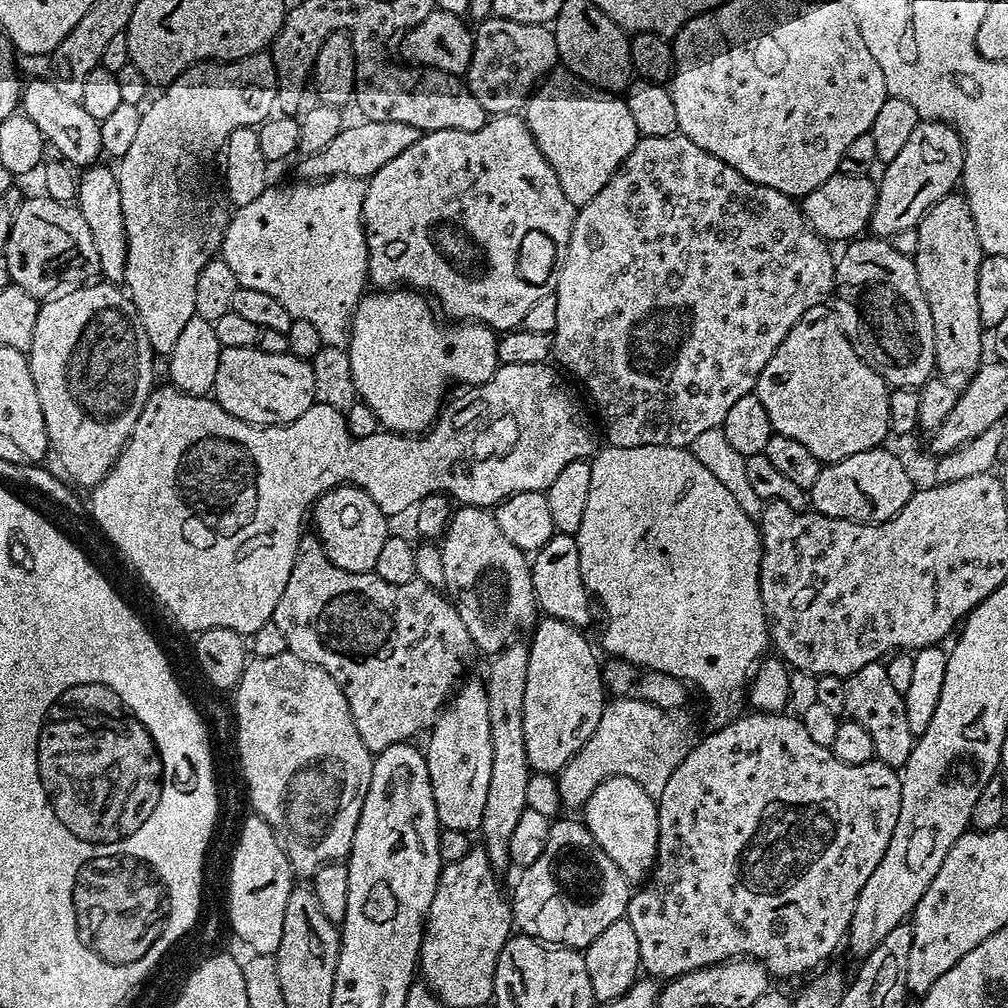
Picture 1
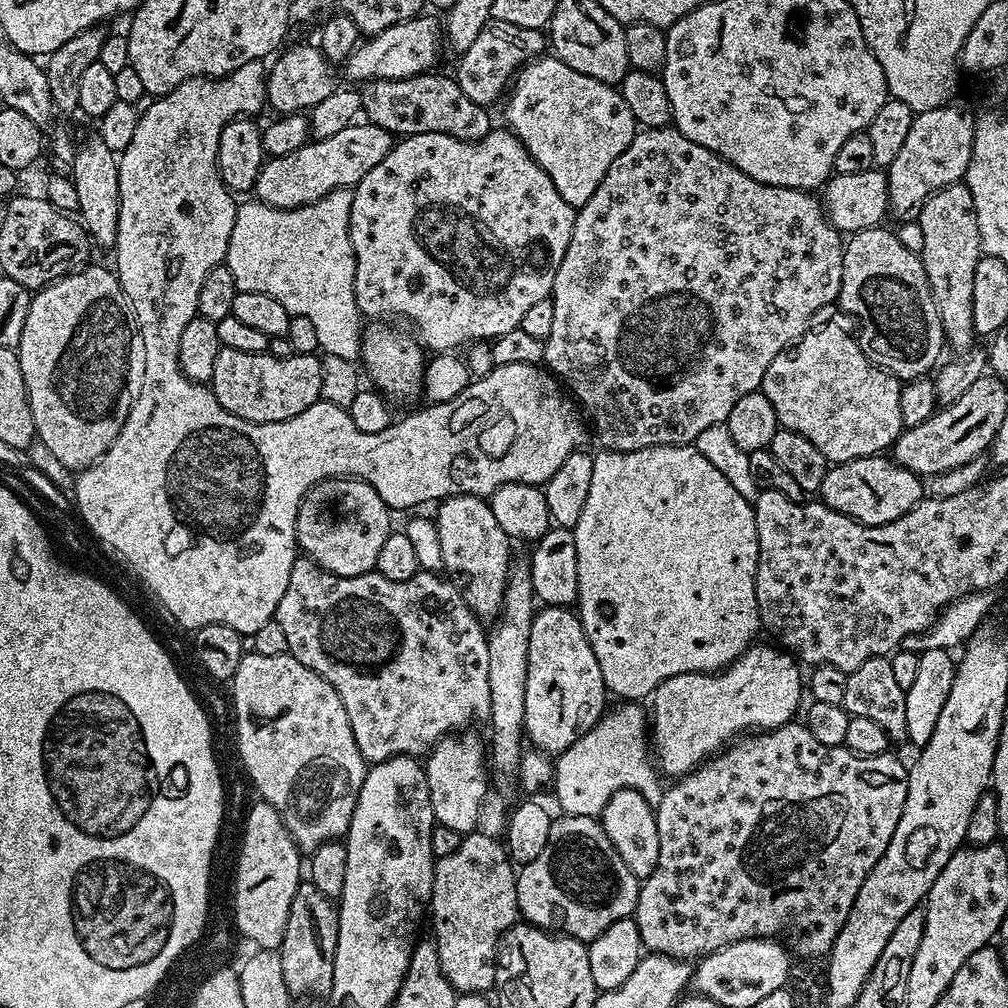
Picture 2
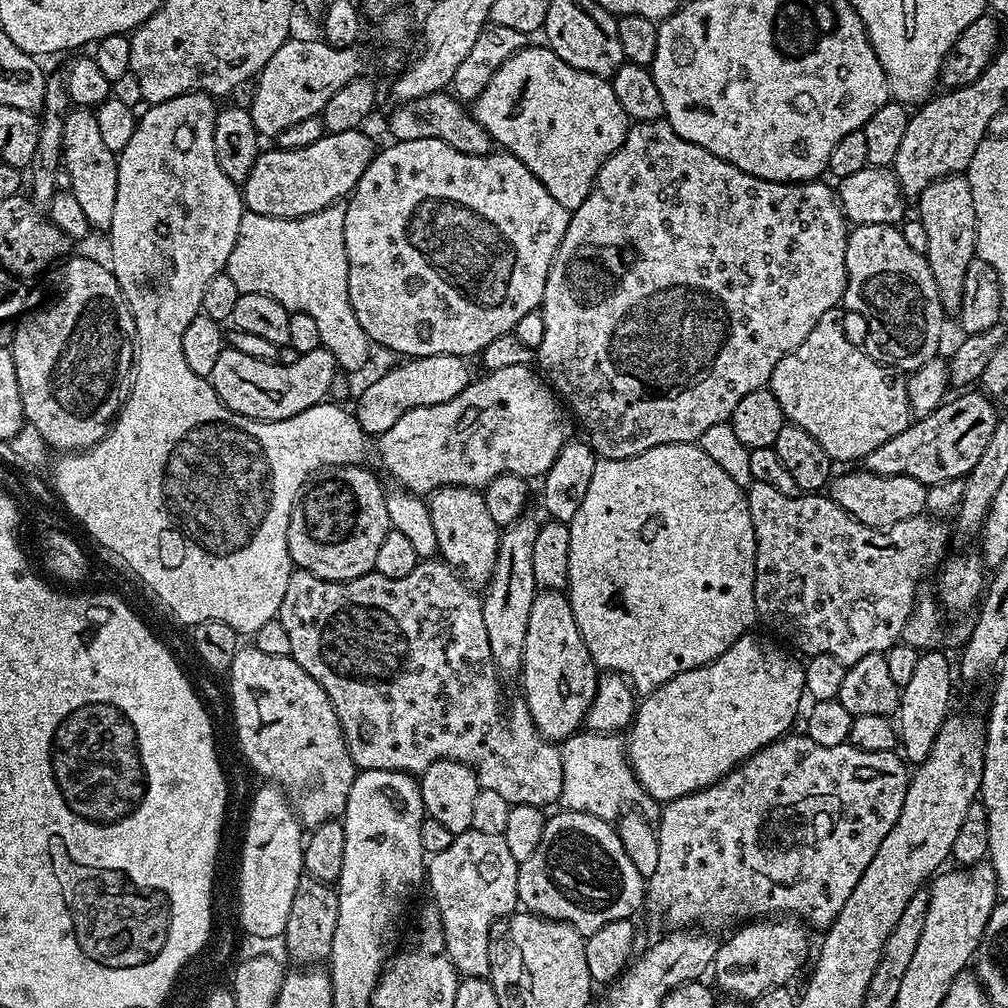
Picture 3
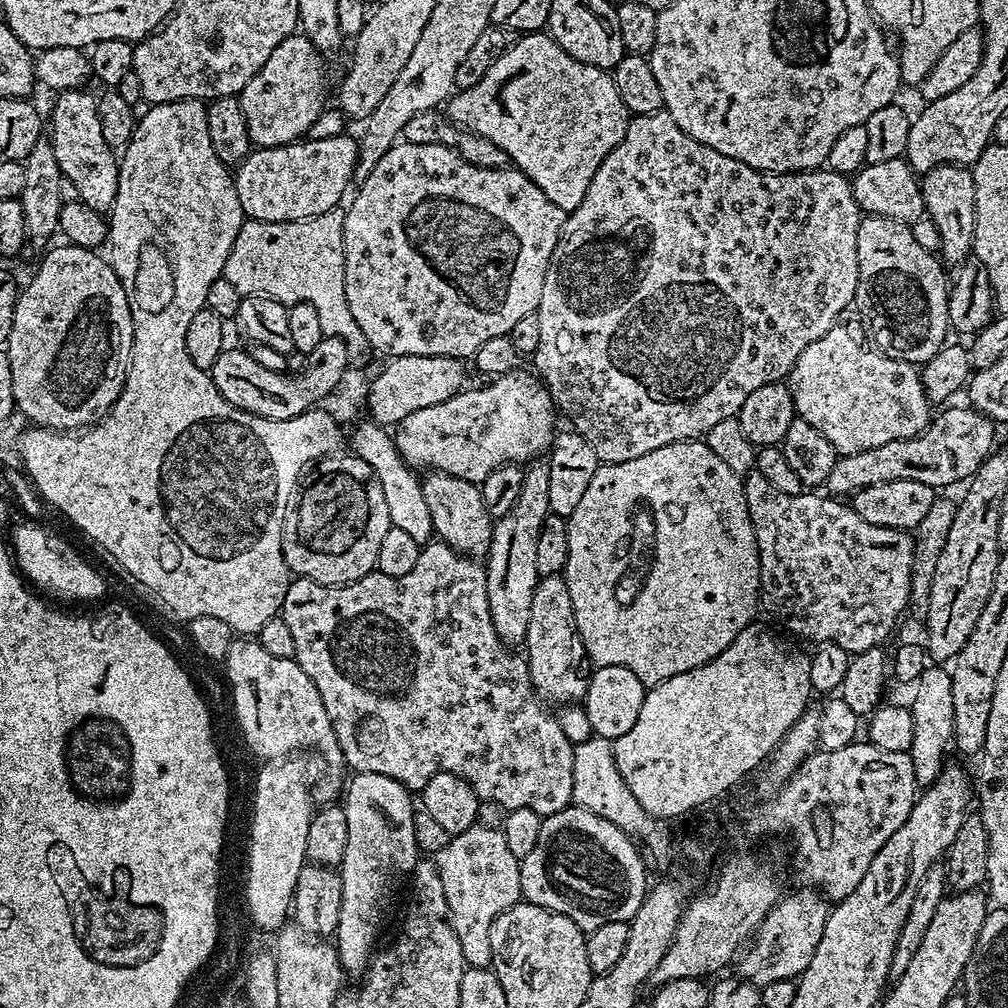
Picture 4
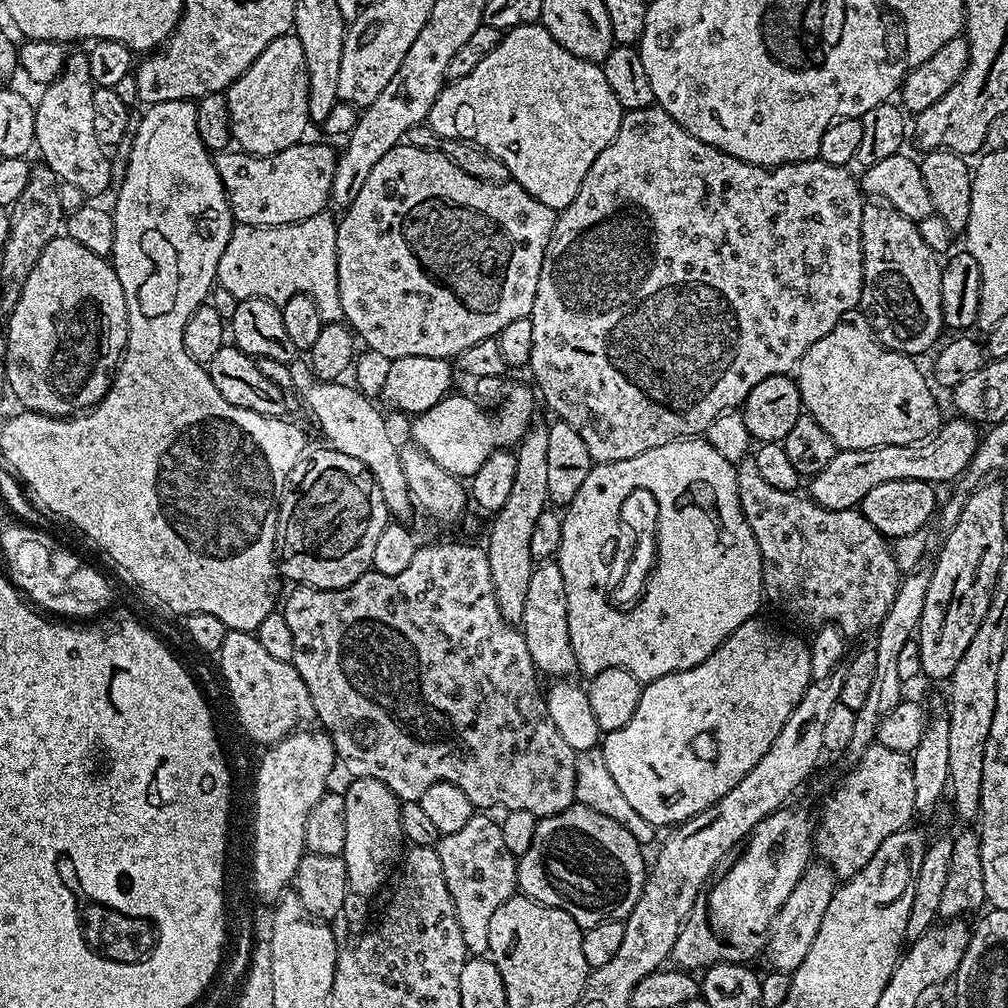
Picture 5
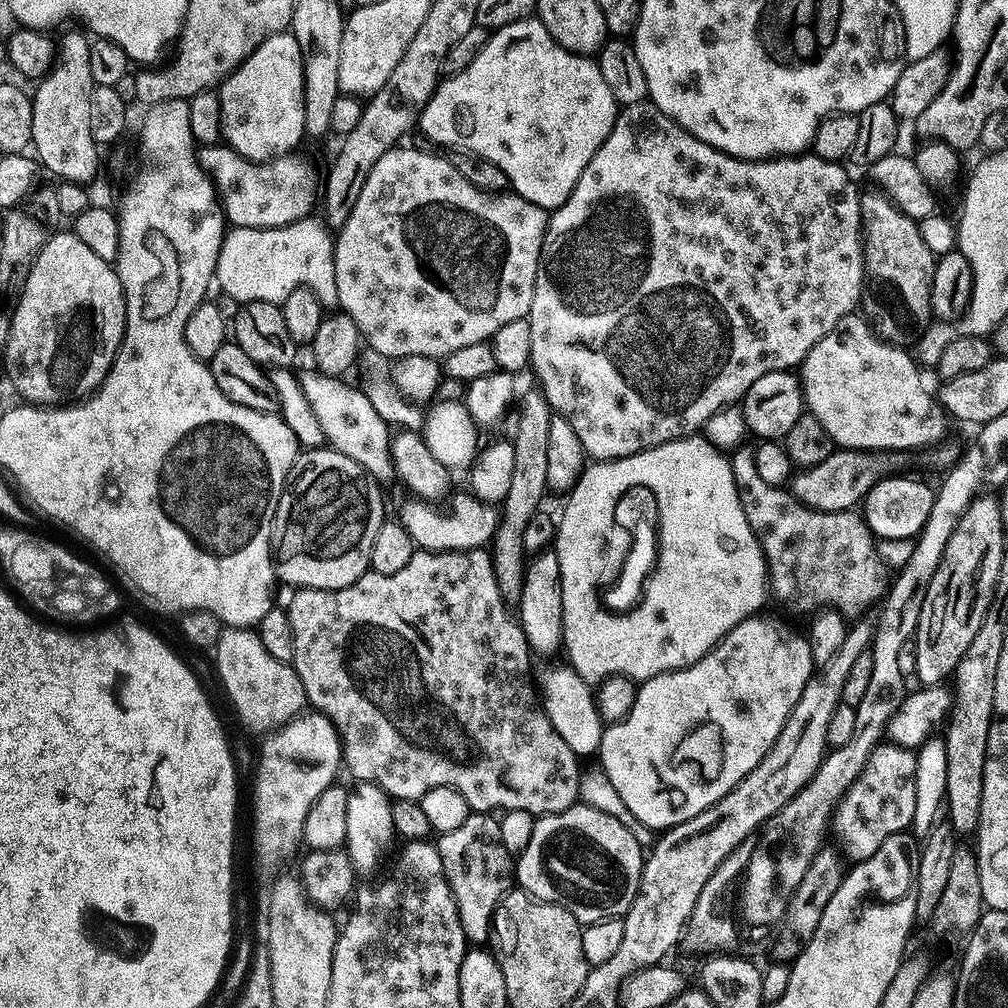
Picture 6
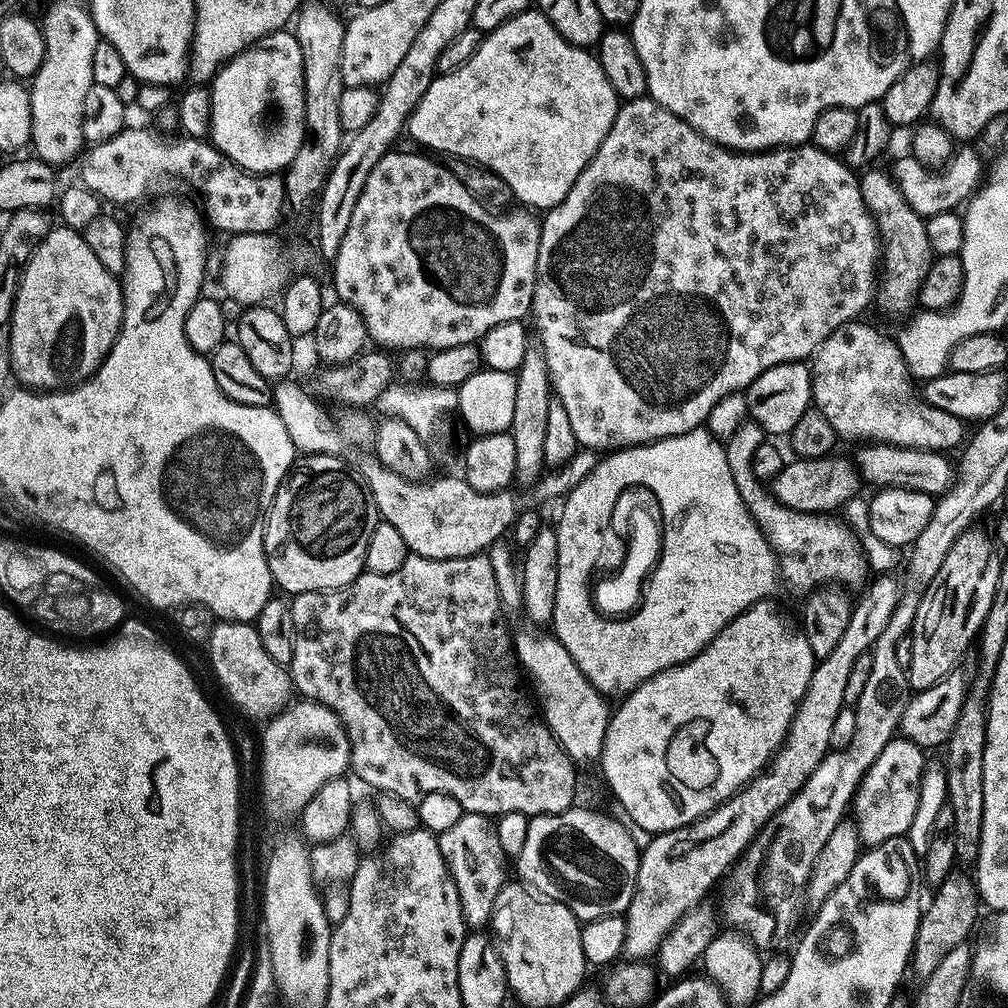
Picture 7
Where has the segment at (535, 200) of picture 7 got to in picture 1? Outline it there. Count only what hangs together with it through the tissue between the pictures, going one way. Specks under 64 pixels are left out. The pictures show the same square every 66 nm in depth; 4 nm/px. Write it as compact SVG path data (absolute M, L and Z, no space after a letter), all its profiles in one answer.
M567 70L553 71L537 87L528 97L522 116L528 121L534 142L538 142L538 150L554 166L566 198L577 206L593 200L598 190L610 182L641 137L627 99L594 90L591 84L585 84Z

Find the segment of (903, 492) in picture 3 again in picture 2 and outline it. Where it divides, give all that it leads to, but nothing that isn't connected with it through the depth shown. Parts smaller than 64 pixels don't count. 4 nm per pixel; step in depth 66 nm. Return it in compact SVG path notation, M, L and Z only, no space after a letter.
M887 455L854 458L845 464L832 464L822 478L819 499L828 508L860 524L889 524L906 514L925 495L921 477L906 470Z

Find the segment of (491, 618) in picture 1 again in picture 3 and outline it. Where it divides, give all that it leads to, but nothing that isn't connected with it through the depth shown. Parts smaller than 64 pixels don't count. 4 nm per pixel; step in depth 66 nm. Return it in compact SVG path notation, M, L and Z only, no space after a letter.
M461 484L437 488L431 493L427 505L433 519L438 552L444 563L464 577L469 585L487 585L492 579L502 528L494 522L494 518L490 518L483 491L464 488Z

